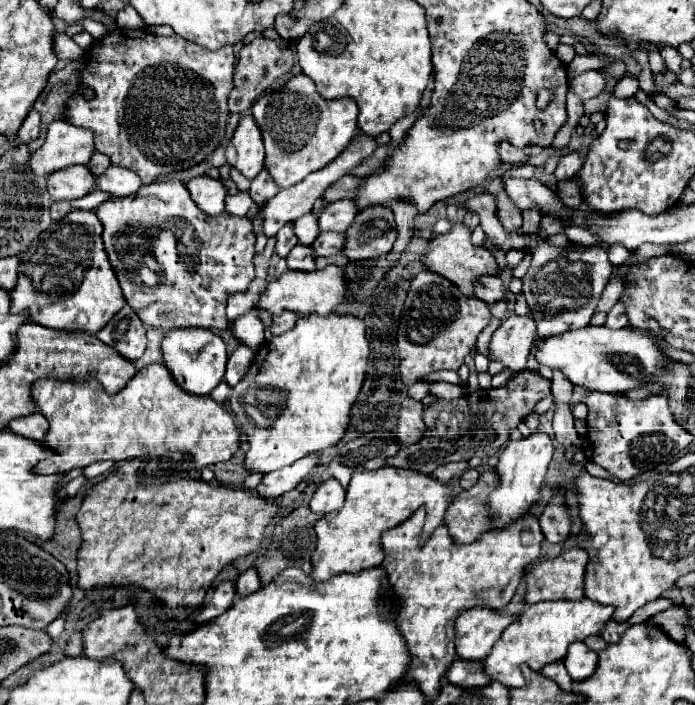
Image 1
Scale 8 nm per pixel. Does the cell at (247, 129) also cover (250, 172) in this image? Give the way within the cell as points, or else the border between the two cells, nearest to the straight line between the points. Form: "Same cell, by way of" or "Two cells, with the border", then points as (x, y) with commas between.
Same cell, by way of (244, 158), (255, 168)

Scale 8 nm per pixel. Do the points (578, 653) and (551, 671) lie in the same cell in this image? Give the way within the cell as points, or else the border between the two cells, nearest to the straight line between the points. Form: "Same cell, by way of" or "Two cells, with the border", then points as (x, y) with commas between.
Two cells, with the border (563, 660), (568, 675), (570, 675), (573, 682)

